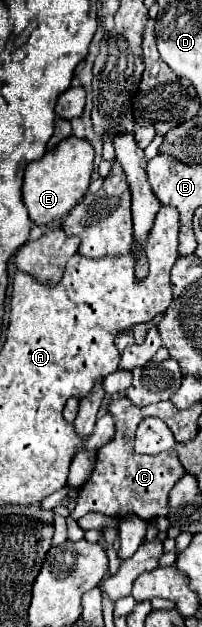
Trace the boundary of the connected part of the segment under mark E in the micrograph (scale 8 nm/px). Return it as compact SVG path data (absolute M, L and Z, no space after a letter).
M71 135L57 145L55 153L45 153L43 159L33 161L25 167L23 201L27 205L33 223L45 225L49 221L61 221L77 205L77 201L89 189L89 179L93 173L93 157L95 151L91 143L87 139Z

